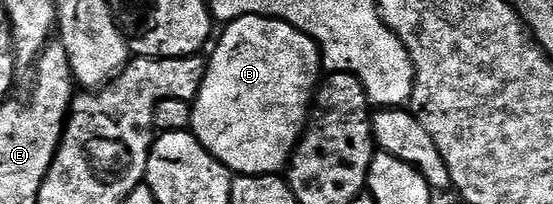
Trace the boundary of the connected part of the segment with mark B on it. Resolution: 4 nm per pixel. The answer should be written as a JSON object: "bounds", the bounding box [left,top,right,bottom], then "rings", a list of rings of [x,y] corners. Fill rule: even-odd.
{"bounds":[189,16,324,176],"rings":[[[241,16],[229,21],[225,25],[222,37],[213,45],[214,53],[206,60],[206,73],[204,82],[200,86],[198,95],[192,101],[192,122],[189,131],[201,142],[207,151],[211,153],[220,163],[230,170],[231,173],[243,176],[272,176],[281,173],[290,163],[290,157],[294,154],[294,149],[298,147],[299,140],[302,139],[303,132],[306,131],[306,122],[310,118],[310,110],[314,102],[314,97],[320,87],[320,81],[324,76],[322,66],[322,51],[318,48],[318,43],[308,34],[296,30],[283,20],[274,20],[270,16]]]}

